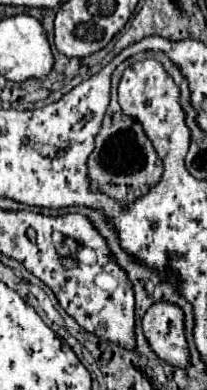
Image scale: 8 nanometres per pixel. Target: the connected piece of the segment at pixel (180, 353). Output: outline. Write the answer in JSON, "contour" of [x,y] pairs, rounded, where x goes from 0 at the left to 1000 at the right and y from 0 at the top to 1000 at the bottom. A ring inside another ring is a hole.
{"contour":[[[768,769],[691,810],[691,851],[739,903],[807,933],[903,949],[923,913],[884,846],[884,795],[855,779]]]}

